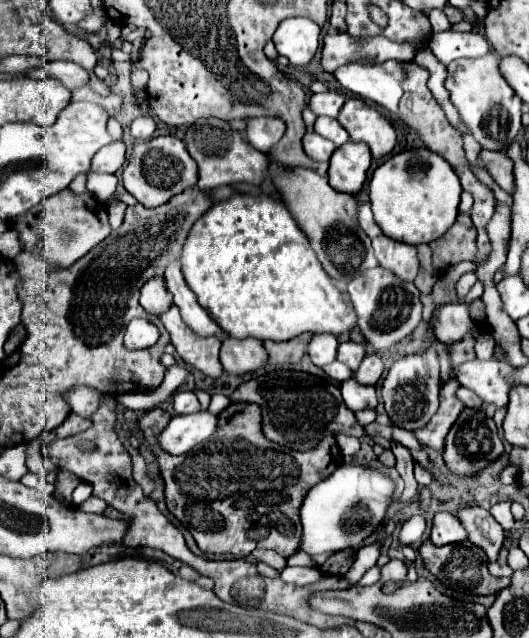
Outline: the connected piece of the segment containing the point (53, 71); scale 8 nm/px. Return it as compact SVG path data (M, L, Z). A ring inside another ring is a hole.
M48 61L48 65L44 69L30 69L24 75L32 77L32 79L46 79L46 77L58 79L70 91L84 87L90 81L90 73L72 61Z

